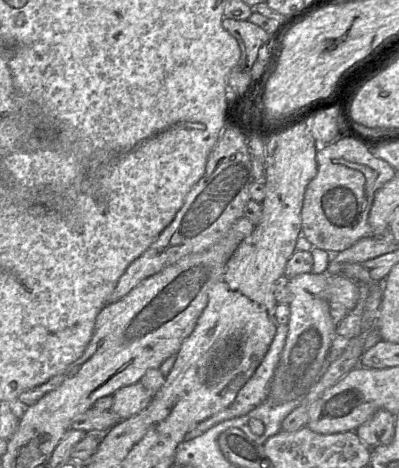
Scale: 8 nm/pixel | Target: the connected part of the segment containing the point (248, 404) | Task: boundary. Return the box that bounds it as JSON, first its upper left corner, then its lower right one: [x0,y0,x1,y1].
[184,324,288,440]

